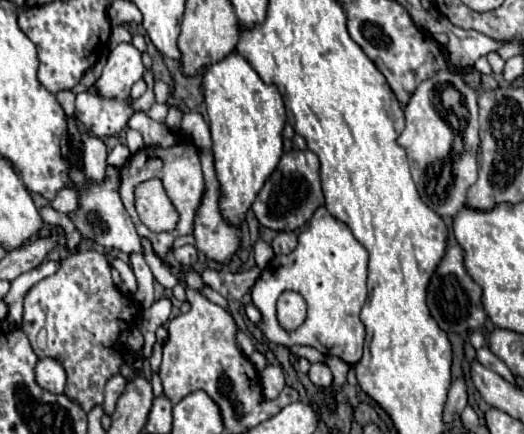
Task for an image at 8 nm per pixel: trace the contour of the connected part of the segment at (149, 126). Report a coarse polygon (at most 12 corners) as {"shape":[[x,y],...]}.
{"shape":[[135,111],[129,129],[143,135],[145,145],[171,147],[175,137],[163,123]]}

